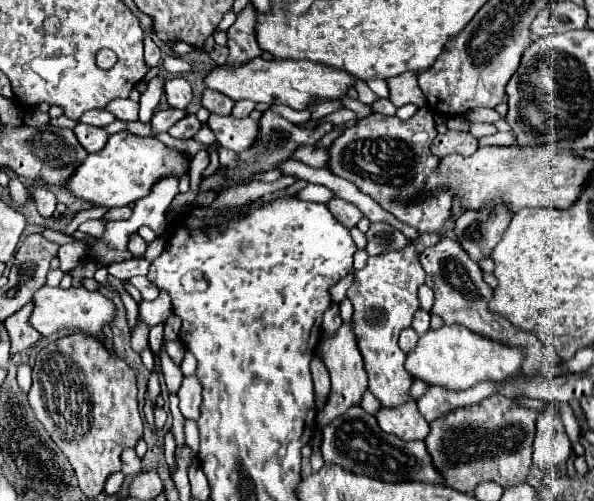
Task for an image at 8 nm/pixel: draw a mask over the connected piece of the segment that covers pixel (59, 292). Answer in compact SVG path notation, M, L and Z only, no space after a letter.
M42 285L34 293L32 303L34 303L34 309L32 309L32 315L30 315L30 323L42 337L54 335L56 331L62 331L62 329L82 329L86 333L96 335L114 317L112 301L108 297L104 297L102 293L98 293L98 291L88 291L84 287L60 289L60 287Z

